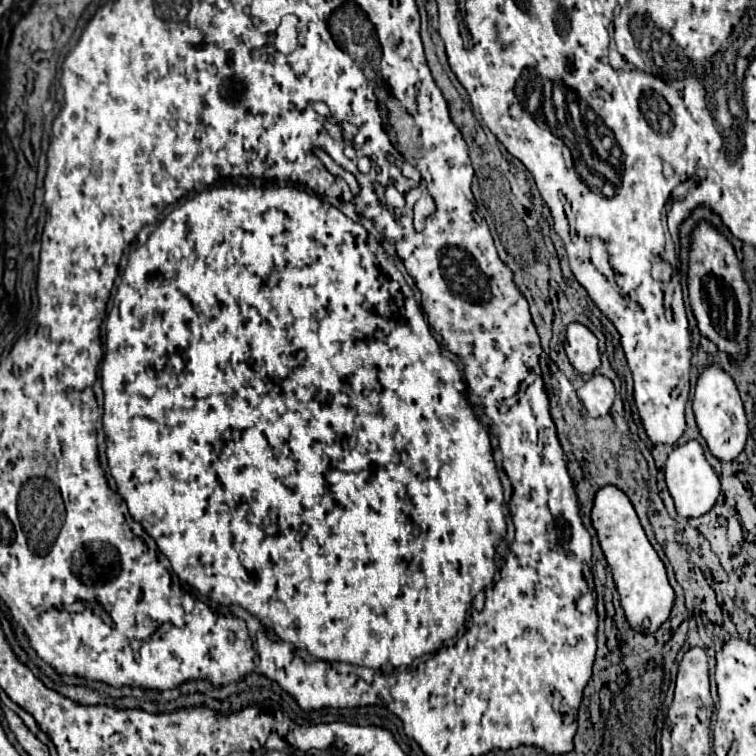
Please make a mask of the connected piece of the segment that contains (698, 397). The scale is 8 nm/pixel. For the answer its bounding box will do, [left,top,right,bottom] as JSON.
[693,367,749,463]

